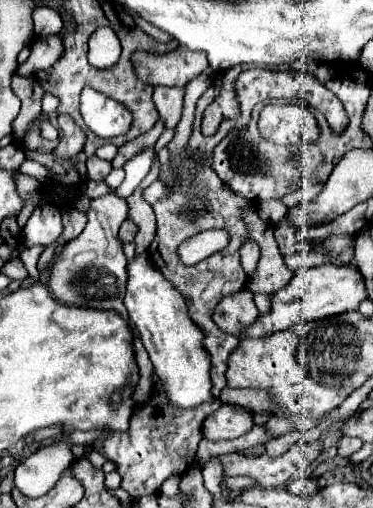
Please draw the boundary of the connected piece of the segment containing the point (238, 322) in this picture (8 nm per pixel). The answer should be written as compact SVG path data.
M241 289L223 297L217 307L213 309L211 319L221 327L225 333L239 337L245 325L251 325L257 319L259 311L253 303L253 293L249 289Z

